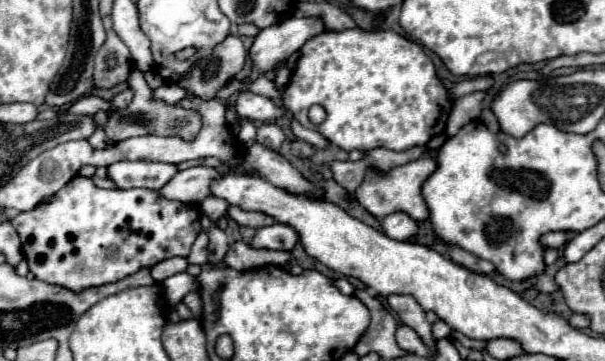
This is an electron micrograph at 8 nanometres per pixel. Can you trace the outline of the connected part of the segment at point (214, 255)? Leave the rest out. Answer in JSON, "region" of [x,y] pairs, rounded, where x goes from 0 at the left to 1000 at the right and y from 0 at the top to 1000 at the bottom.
{"region":[[[336,596],[336,607],[332,607],[332,618],[336,618],[336,629],[345,640],[345,662],[349,662],[349,668],[345,668],[345,729],[349,729],[349,734],[365,734],[365,723],[369,723],[375,690],[379,690],[379,657],[372,651],[369,634],[352,629],[349,612],[345,612],[339,596]]]}

